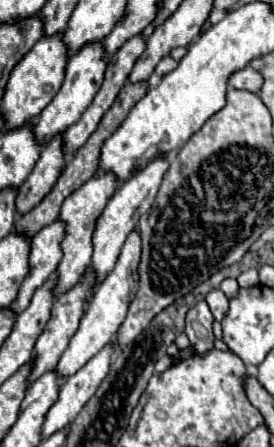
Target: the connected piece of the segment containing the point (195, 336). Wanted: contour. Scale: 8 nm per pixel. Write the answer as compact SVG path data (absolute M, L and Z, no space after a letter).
M203 300L193 310L189 310L185 322L187 322L185 324L185 334L191 342L193 354L211 352L215 336L213 336L213 314L209 312L207 302Z

